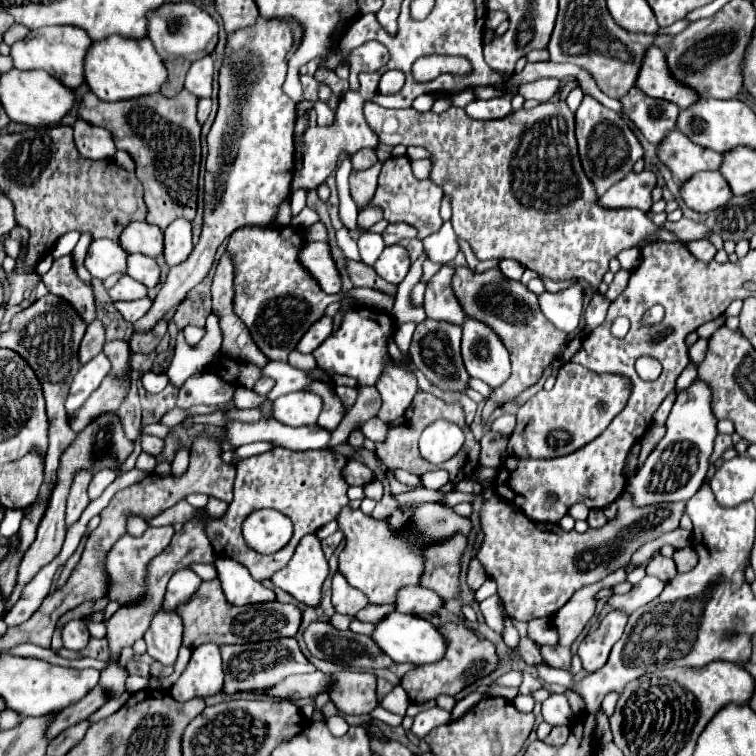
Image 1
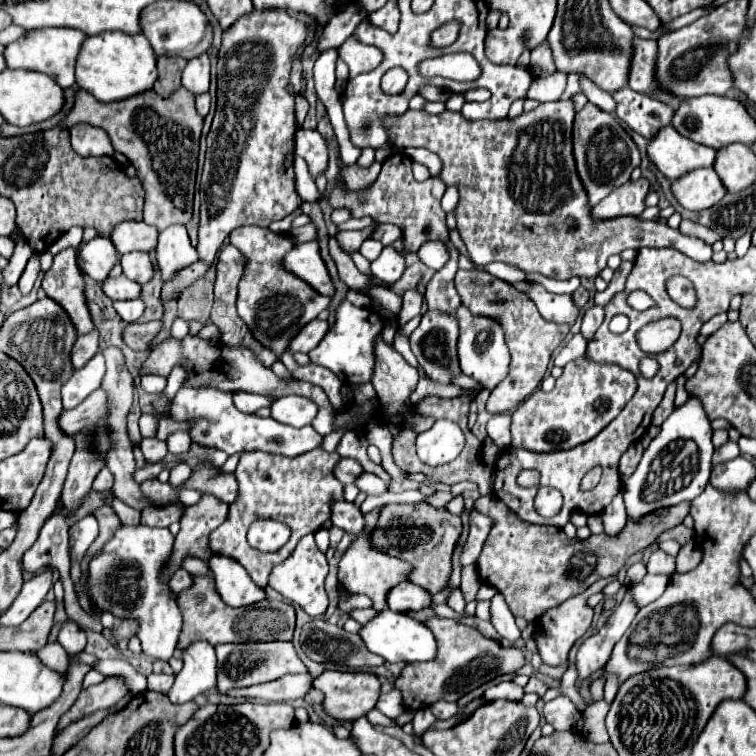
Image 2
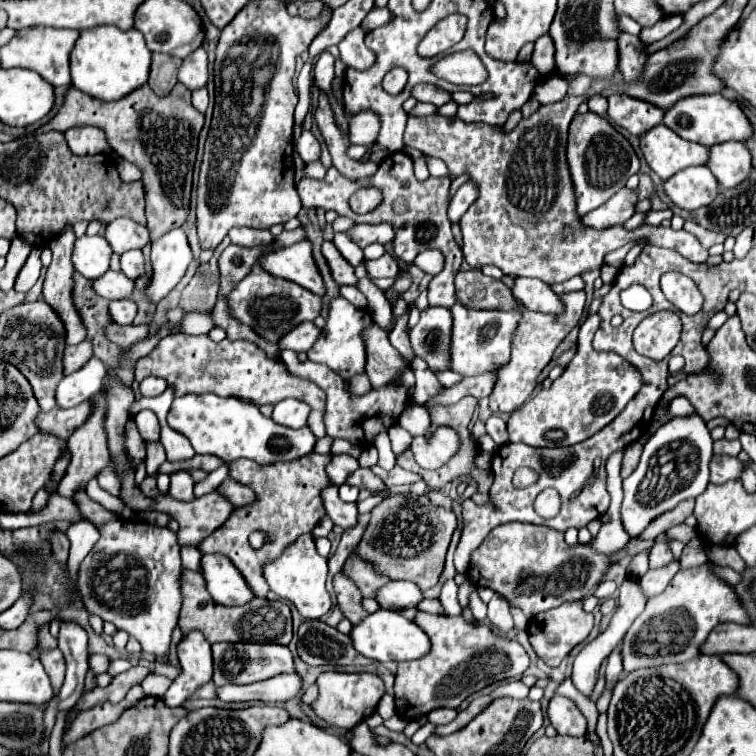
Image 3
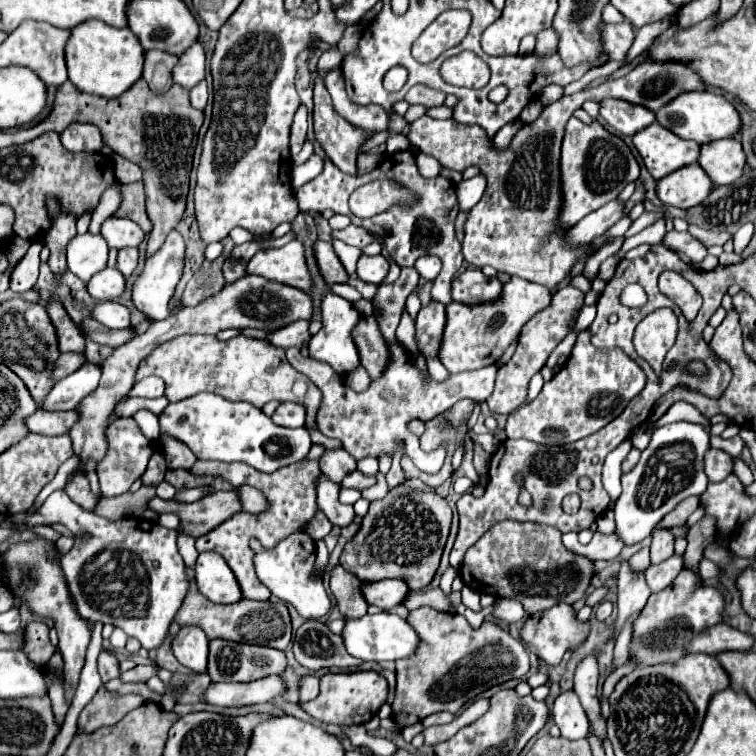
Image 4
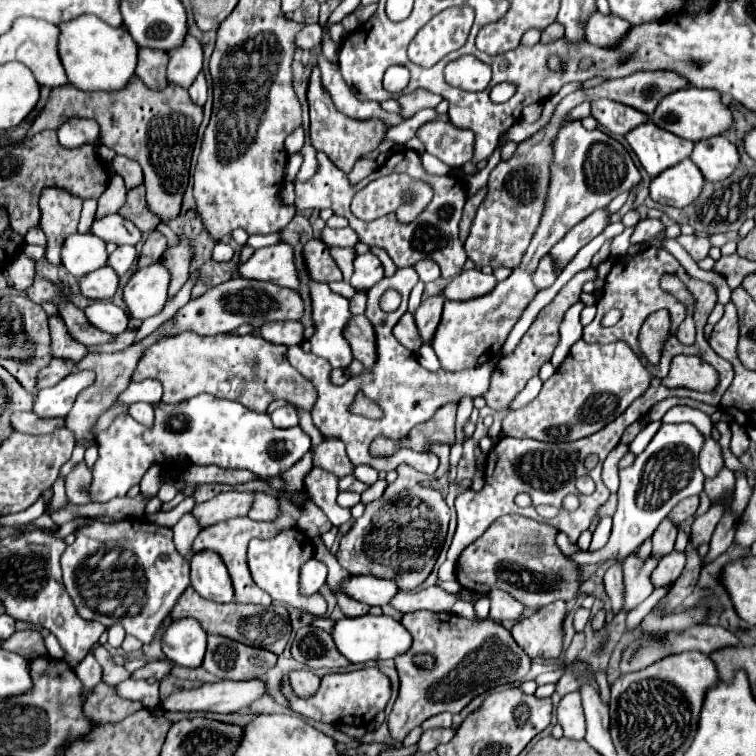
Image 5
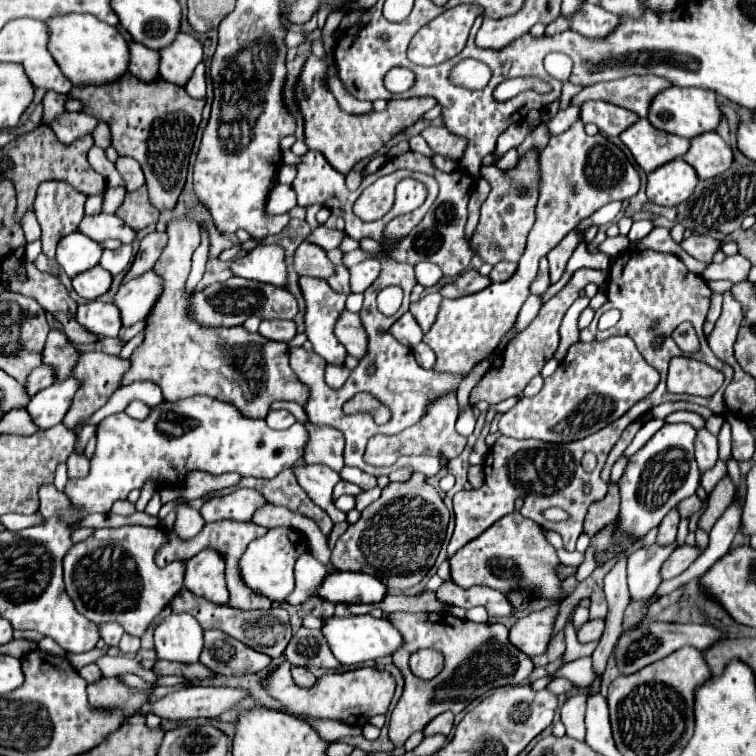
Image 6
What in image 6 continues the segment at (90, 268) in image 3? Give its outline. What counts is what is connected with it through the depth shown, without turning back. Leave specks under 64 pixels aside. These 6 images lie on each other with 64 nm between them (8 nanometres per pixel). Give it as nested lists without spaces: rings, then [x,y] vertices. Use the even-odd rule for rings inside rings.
[[[72,232],[62,236],[60,246],[56,248],[56,262],[68,274],[74,276],[76,272],[84,272],[100,262],[102,246],[80,232]]]

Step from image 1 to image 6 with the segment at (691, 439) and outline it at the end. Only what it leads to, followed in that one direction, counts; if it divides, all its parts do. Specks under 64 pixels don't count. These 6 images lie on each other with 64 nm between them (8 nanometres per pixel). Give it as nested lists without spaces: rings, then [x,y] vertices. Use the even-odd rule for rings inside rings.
[[[664,424],[664,428],[660,428],[628,460],[628,466],[618,482],[622,506],[616,520],[616,544],[620,536],[642,540],[650,528],[660,524],[670,508],[696,492],[700,484],[700,470],[694,460],[694,438],[696,430],[690,424]]]

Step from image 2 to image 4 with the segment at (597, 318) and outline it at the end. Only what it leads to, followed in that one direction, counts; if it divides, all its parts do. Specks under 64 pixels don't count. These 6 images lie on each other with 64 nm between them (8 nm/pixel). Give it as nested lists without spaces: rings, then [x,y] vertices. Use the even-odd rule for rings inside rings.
[[[584,330],[578,334],[566,364],[558,370],[558,374],[552,376],[550,382],[544,384],[538,398],[508,414],[504,426],[506,436],[556,446],[576,442],[618,418],[626,404],[638,396],[644,386],[646,374],[628,354],[624,354],[620,348],[602,350],[592,346],[588,330]]]

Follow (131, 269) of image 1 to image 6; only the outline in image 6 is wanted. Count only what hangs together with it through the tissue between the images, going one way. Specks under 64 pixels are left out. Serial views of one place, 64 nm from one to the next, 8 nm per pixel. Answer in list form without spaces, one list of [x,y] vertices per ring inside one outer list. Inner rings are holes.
[[[122,244],[116,250],[106,250],[104,248],[102,258],[100,258],[100,266],[114,276],[114,274],[126,270],[130,266],[132,258],[134,258],[134,254],[132,254],[132,246],[130,244]]]

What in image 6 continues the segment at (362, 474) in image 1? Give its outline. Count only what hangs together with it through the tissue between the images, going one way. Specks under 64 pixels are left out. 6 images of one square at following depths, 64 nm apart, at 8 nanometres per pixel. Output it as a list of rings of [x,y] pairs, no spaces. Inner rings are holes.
[[[306,424],[308,448],[304,448],[304,460],[308,464],[324,464],[340,472],[344,468],[344,436],[328,426]]]

